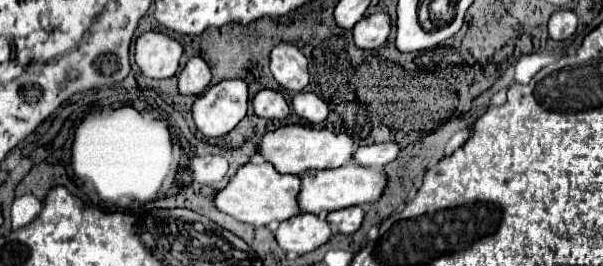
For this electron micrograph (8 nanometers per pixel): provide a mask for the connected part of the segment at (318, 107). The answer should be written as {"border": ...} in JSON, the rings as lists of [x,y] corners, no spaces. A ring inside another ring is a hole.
{"border":[[[300,92],[292,100],[294,110],[300,118],[308,120],[310,124],[320,124],[328,118],[328,106],[312,92]]]}

